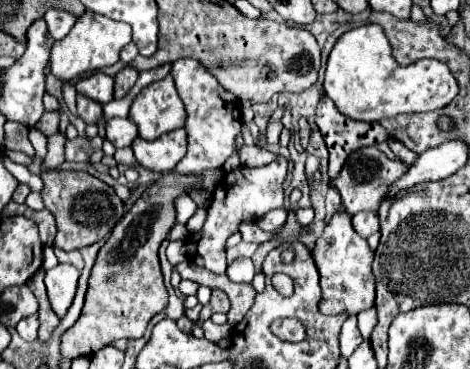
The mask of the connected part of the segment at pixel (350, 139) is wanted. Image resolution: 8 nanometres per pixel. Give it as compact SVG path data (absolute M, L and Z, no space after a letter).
M325 94L319 98L315 122L329 150L329 178L339 174L345 158L353 150L375 146L389 138L387 130L379 122L359 122L343 116Z

